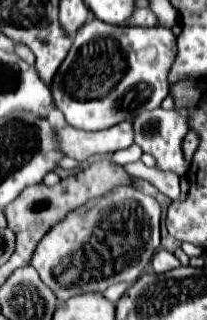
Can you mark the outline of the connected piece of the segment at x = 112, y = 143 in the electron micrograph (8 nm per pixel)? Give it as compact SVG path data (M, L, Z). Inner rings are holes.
M120 122L118 126L100 130L100 132L84 132L66 126L58 130L58 138L62 138L62 150L70 154L74 160L88 160L96 154L112 154L116 150L128 148L134 144L134 126L132 122Z

